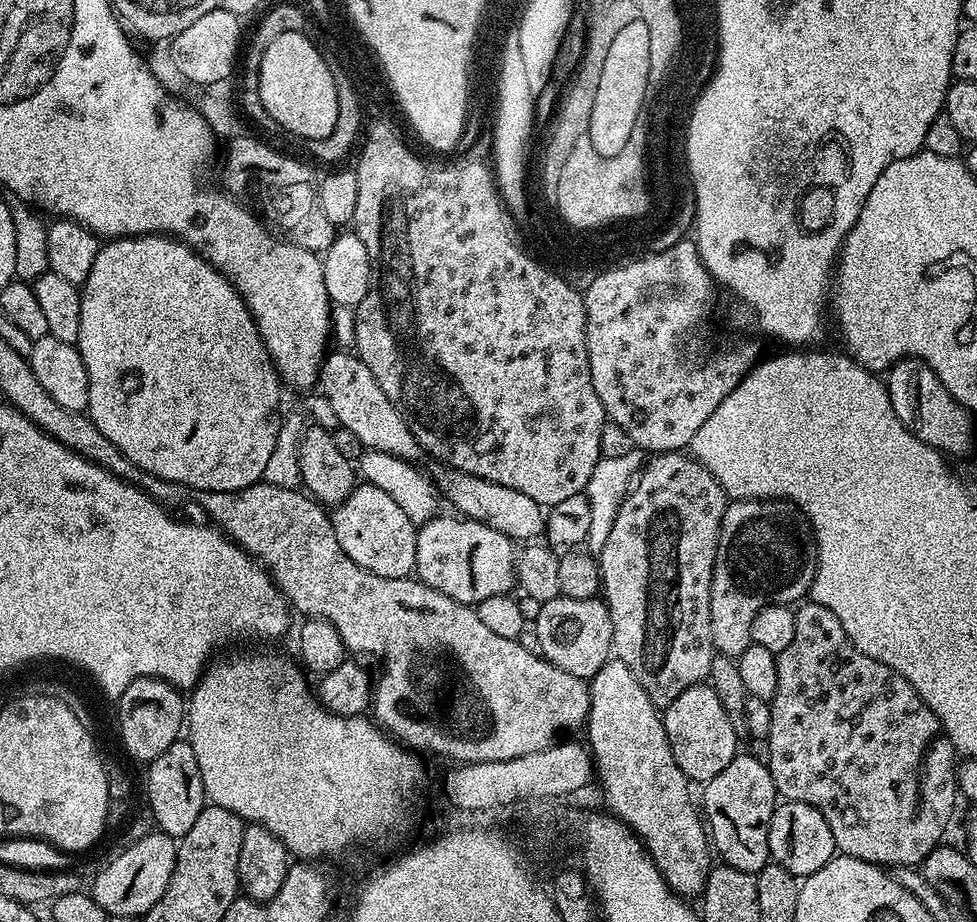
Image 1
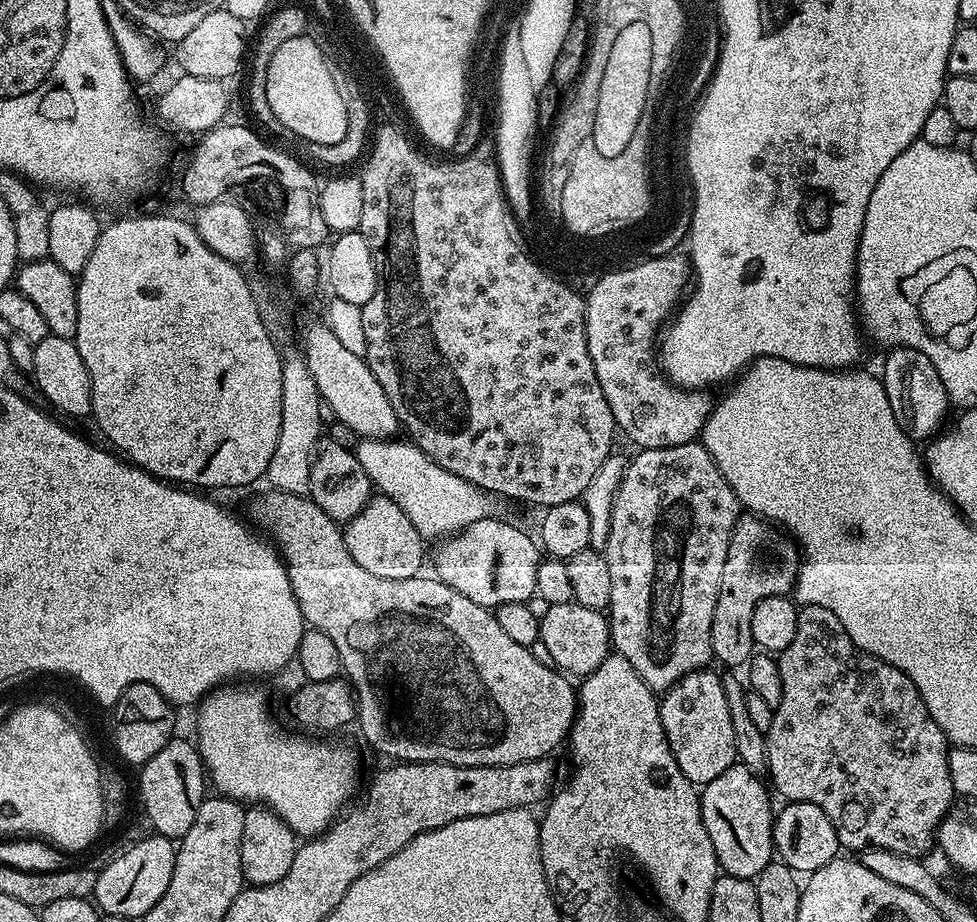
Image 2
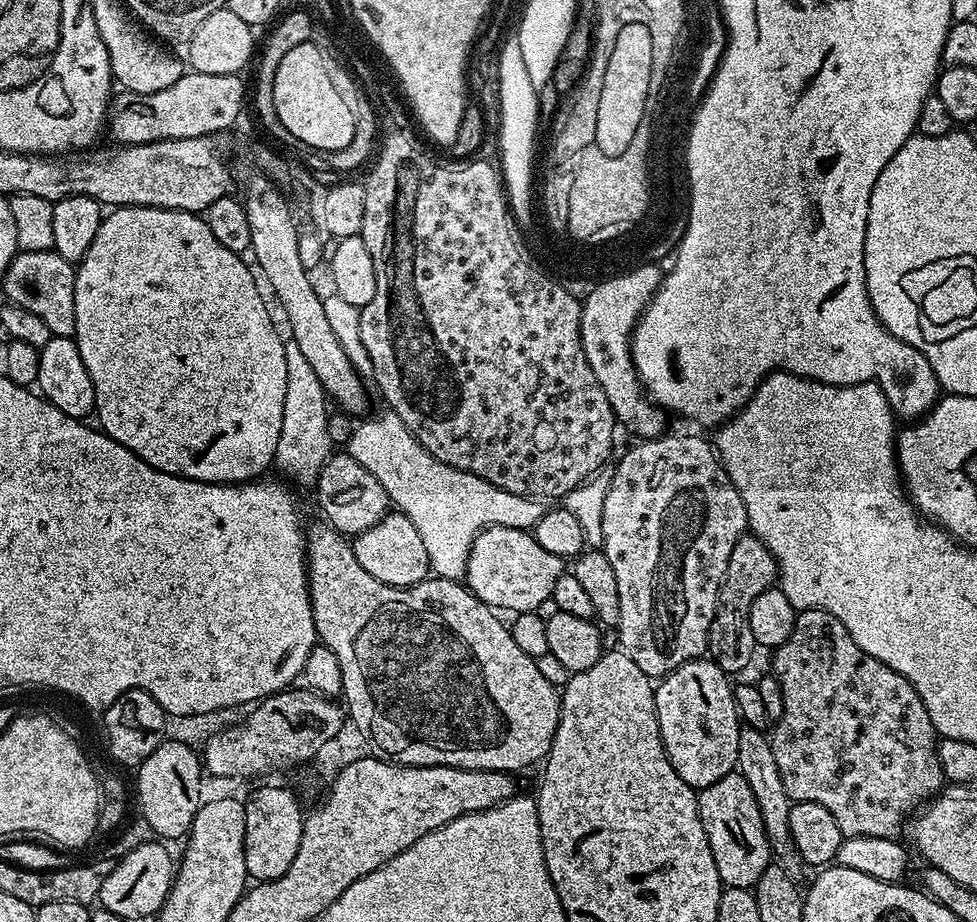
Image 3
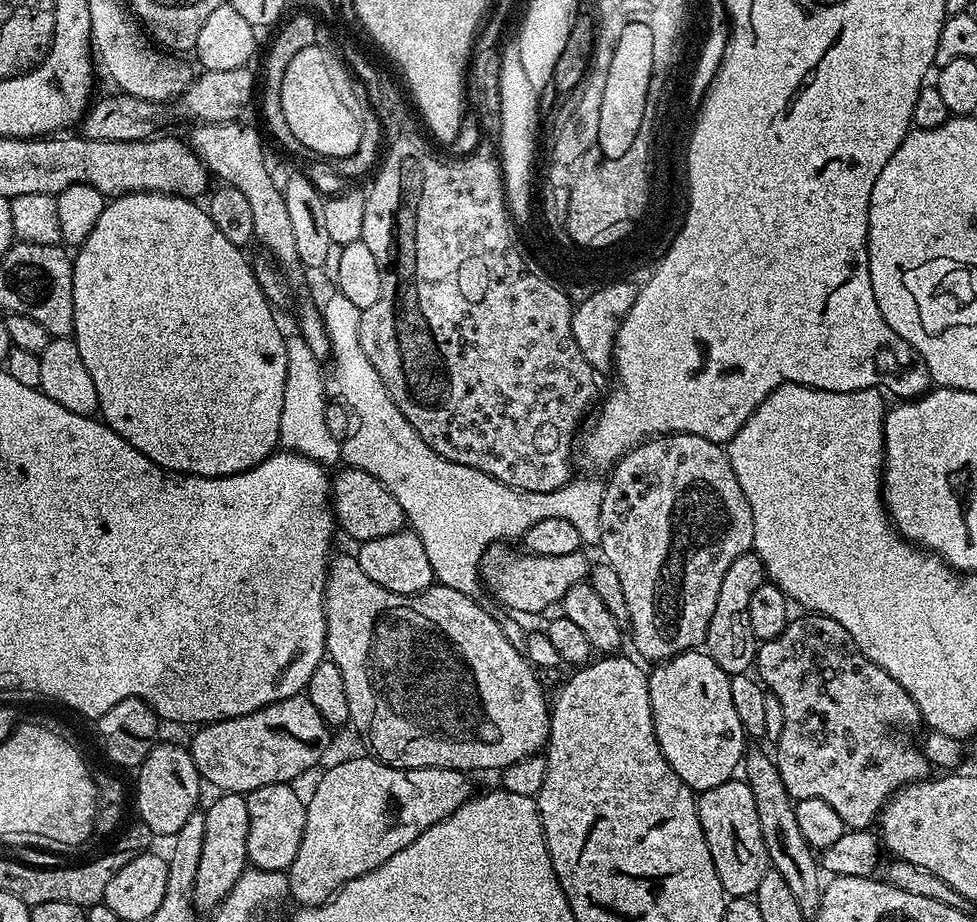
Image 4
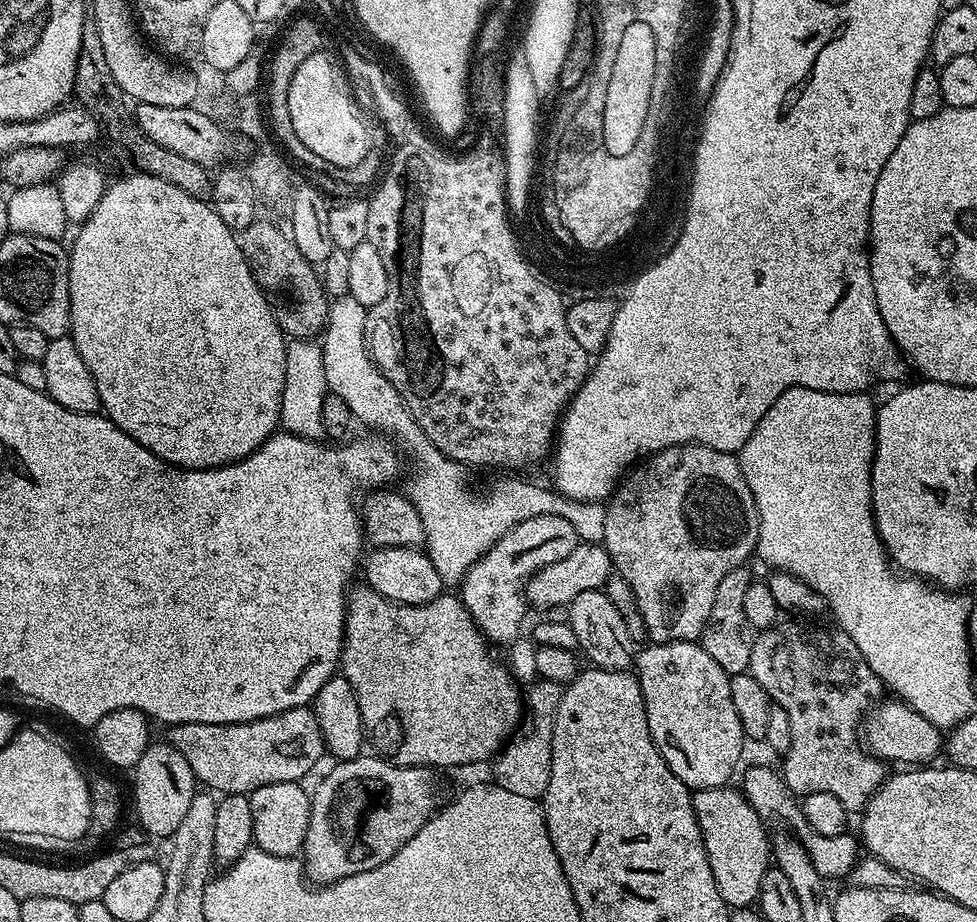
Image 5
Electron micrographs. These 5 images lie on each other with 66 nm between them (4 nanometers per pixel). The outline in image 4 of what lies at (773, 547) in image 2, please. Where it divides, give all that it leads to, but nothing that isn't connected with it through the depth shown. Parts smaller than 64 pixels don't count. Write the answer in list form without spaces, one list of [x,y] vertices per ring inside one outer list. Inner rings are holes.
[[[751,550],[734,558],[734,566],[730,566],[730,570],[726,570],[726,578],[722,578],[722,590],[718,590],[718,602],[714,606],[714,614],[708,627],[706,651],[729,677],[747,673],[756,659],[758,641],[750,630],[748,607],[750,594],[754,594],[754,590],[758,590],[758,586],[765,583],[765,580],[764,565]]]

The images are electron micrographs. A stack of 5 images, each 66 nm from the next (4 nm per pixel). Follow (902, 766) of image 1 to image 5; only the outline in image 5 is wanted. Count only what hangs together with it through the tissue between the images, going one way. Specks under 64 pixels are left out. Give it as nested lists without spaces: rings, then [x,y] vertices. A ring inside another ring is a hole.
[[[784,623],[763,629],[757,635],[754,650],[750,650],[748,667],[758,686],[762,686],[773,704],[782,706],[782,710],[786,710],[786,718],[790,718],[790,750],[782,756],[784,785],[800,798],[810,794],[834,794],[849,814],[859,813],[869,796],[886,779],[885,761],[866,751],[860,733],[869,711],[881,703],[885,695],[884,683],[874,670],[870,670],[866,658],[862,658],[862,650],[854,646],[854,638],[845,632],[827,632],[824,628],[803,628],[800,624]]]

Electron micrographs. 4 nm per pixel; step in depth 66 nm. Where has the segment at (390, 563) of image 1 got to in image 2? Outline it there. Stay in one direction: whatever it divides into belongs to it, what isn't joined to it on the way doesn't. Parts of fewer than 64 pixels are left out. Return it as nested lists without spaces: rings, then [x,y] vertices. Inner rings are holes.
[[[376,494],[369,500],[363,511],[342,528],[346,550],[350,550],[354,562],[378,578],[410,578],[421,575],[423,564],[426,564],[426,541],[414,530],[414,522],[394,506],[390,498]]]

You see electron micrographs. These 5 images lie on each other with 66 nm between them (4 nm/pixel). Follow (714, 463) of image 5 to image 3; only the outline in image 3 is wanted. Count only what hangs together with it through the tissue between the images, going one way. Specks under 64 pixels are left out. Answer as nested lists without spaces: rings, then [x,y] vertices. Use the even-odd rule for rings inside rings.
[[[665,434],[655,438],[644,438],[621,458],[612,468],[610,486],[606,490],[606,502],[602,506],[602,534],[604,535],[603,551],[610,558],[610,566],[614,570],[614,578],[618,581],[618,599],[622,605],[622,614],[618,631],[620,631],[619,647],[634,662],[638,662],[638,670],[642,670],[650,678],[663,678],[691,660],[699,660],[708,652],[708,635],[716,617],[716,603],[720,600],[720,588],[724,585],[726,566],[730,562],[730,554],[742,537],[749,531],[746,506],[742,502],[742,494],[730,482],[720,457],[713,445],[708,444],[700,436],[671,436]]]

